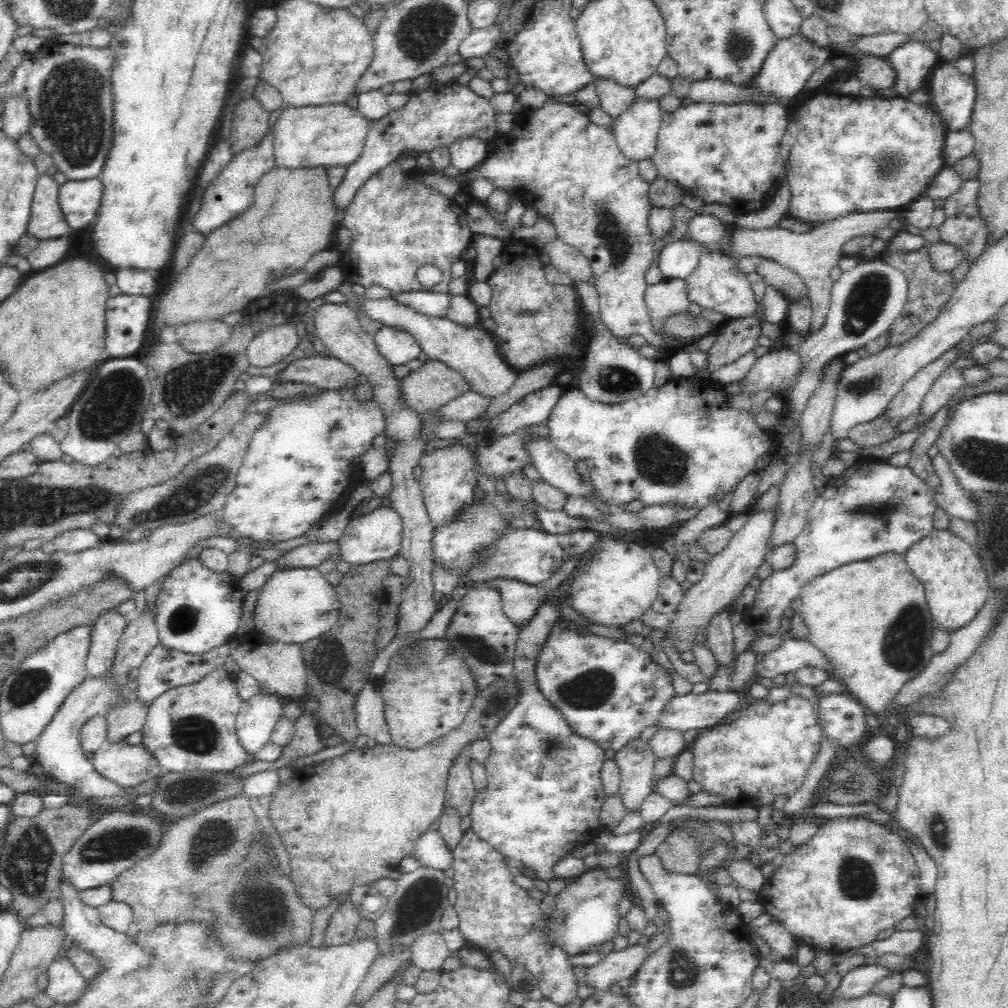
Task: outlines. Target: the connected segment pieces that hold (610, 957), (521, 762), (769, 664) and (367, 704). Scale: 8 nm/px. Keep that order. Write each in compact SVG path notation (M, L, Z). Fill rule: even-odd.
M645 944L628 945L624 950L611 951L596 966L588 967L584 977L585 982L593 986L596 991L606 991L609 986L631 978L647 960Z
M570 572L568 578L562 580L564 584L560 586L560 592L541 600L536 614L527 622L525 629L519 632L512 674L519 686L519 698L486 738L492 748L485 766L488 784L483 791L477 792L470 814L472 831L480 840L489 842L506 857L524 862L540 879L547 882L555 879L552 870L554 862L570 855L578 846L593 842L596 836L606 831L600 825L599 816L600 808L607 799L601 781L601 767L604 766L607 754L596 742L573 733L562 714L540 693L535 682L534 672L540 646L546 642L552 626L561 618L559 606L569 606L572 579L573 572Z
M784 638L783 645L760 657L755 664L758 677L773 679L778 674L794 672L804 666L821 668L828 673L829 679L842 682L835 672L830 659L820 652L809 640Z
M373 681L366 683L362 692L358 694L356 725L363 736L373 738L378 744L382 746L392 744L390 730L385 720L382 694Z

